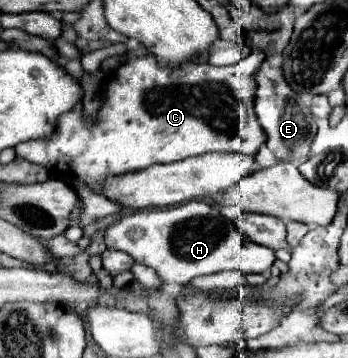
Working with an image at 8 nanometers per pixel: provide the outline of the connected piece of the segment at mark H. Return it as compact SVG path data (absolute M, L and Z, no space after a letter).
M186 202L172 208L134 212L106 230L106 246L130 254L138 264L152 266L164 282L188 284L196 276L206 276L222 270L266 272L276 260L272 248L250 242L236 224L222 218L206 202Z

